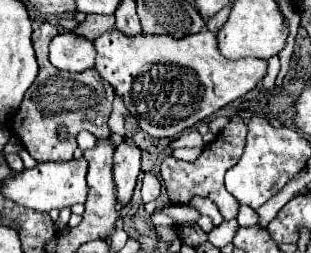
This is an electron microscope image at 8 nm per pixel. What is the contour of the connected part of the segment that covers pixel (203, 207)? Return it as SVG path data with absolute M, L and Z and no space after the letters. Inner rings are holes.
M196 198L194 202L190 202L190 206L194 206L196 210L200 210L200 214L206 214L206 216L210 216L212 218L212 222L214 222L214 226L220 226L222 222L224 222L224 218L222 218L222 214L216 210L216 206L210 202L210 200L204 200L204 198Z

